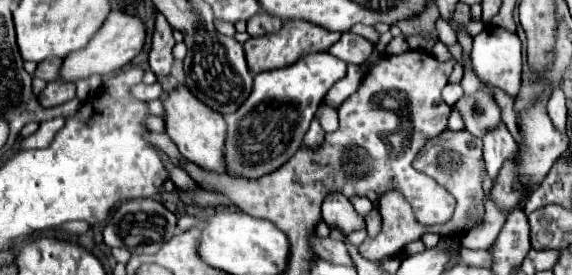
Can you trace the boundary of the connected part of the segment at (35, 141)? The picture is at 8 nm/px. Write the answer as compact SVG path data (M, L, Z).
M56 117L56 119L50 119L50 121L44 121L40 123L40 129L30 135L30 137L24 137L18 145L18 149L38 149L38 147L46 147L48 143L52 143L54 135L64 127L64 119L62 117Z

